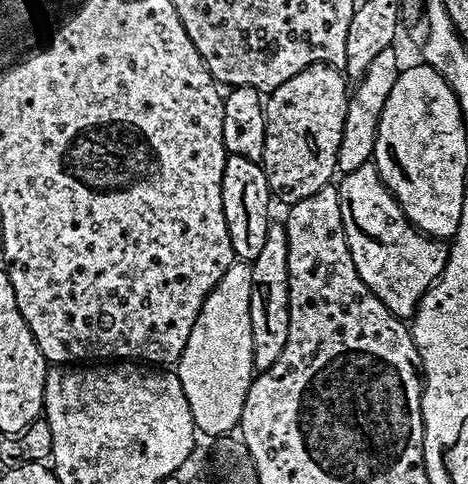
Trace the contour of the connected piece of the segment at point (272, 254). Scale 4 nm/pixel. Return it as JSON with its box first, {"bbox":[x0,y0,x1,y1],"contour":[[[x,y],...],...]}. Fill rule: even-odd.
{"bbox":[249,222,289,373],"contour":[[[272,222],[267,225],[261,254],[257,254],[257,258],[250,261],[250,265],[249,318],[253,334],[253,362],[254,371],[261,373],[269,370],[273,362],[281,358],[281,350],[285,350],[285,342],[289,342],[289,242],[286,223]]]}

